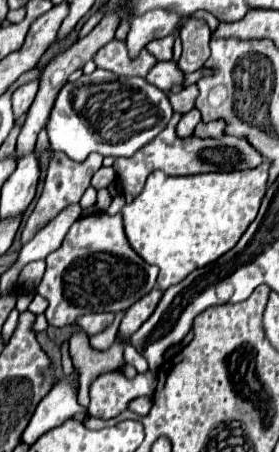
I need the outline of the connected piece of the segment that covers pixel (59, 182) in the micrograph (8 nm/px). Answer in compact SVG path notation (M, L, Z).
M55 151L53 157L51 157L51 163L47 167L47 181L43 185L43 193L33 209L33 213L29 215L27 223L25 223L25 229L21 233L21 243L27 243L31 241L31 237L41 229L45 227L59 211L63 211L65 207L73 205L73 203L79 203L81 195L85 193L85 189L91 185L91 177L93 173L101 167L101 161L103 157L99 153L91 153L83 163L75 163L73 159L67 159L67 155L63 155L61 151Z

